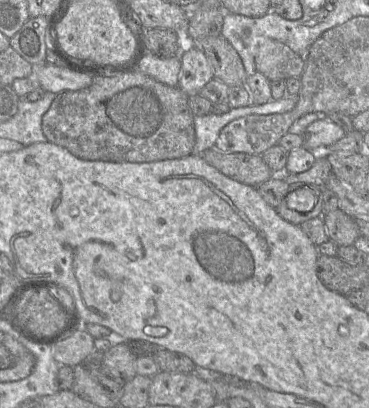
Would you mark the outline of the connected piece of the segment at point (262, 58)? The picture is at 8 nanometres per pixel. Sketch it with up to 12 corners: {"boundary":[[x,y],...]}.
{"boundary":[[268,39],[255,69],[269,81],[298,78],[304,58]]}

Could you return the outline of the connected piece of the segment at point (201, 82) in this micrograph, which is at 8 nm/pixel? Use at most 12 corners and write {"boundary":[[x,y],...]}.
{"boundary":[[198,48],[179,59],[178,87],[188,96],[214,78],[206,56]]}

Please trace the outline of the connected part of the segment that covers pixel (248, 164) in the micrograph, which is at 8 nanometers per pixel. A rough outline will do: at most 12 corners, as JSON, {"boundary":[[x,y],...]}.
{"boundary":[[261,155],[201,156],[224,175],[254,187],[275,175]]}

